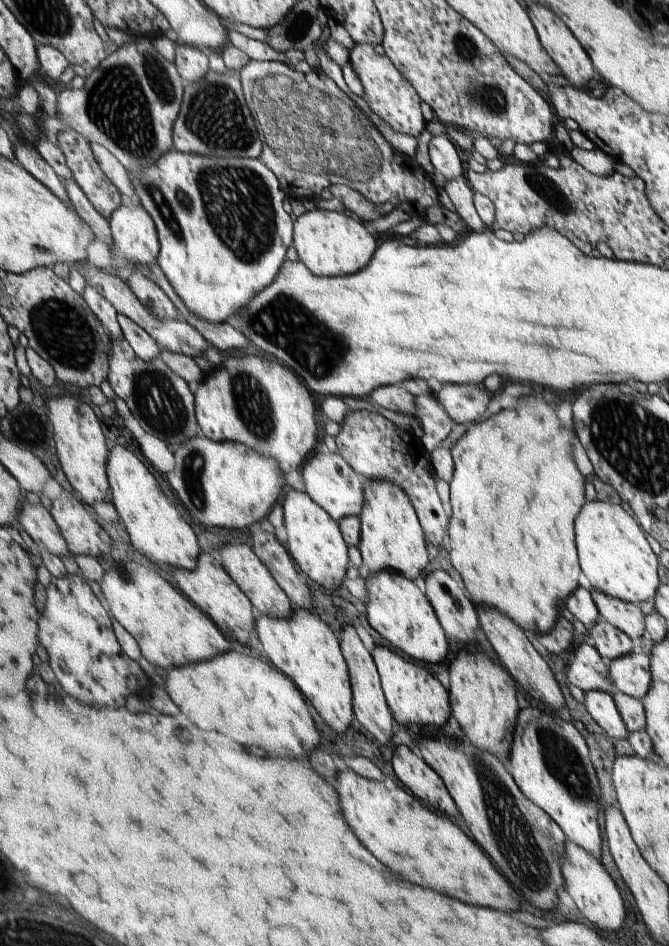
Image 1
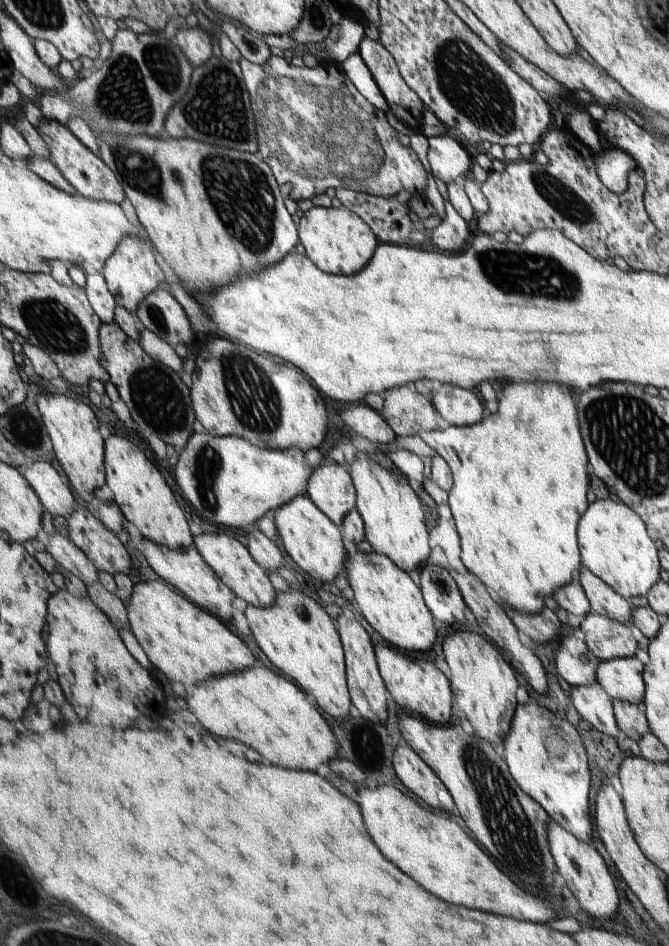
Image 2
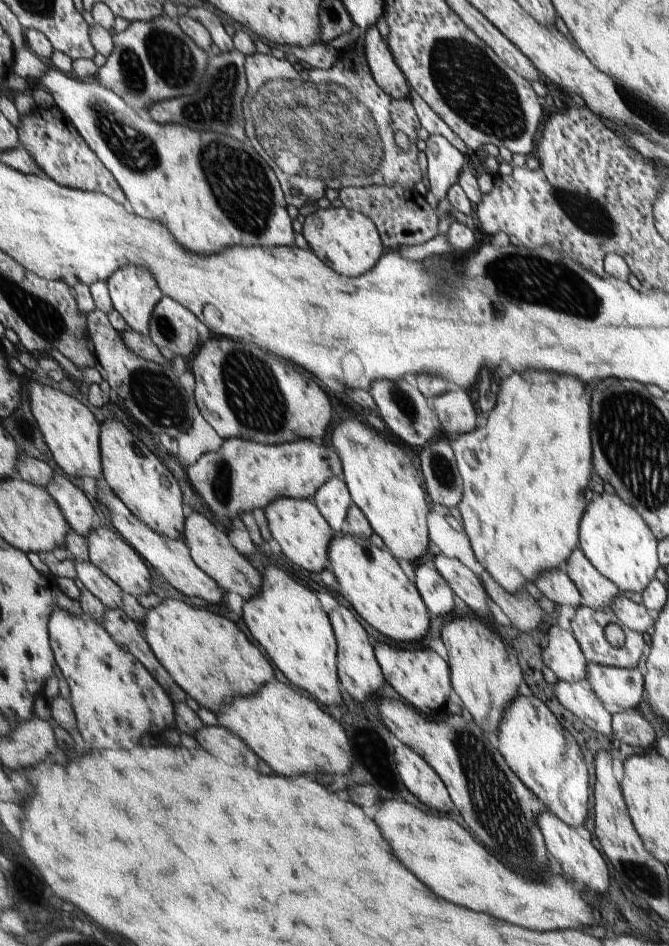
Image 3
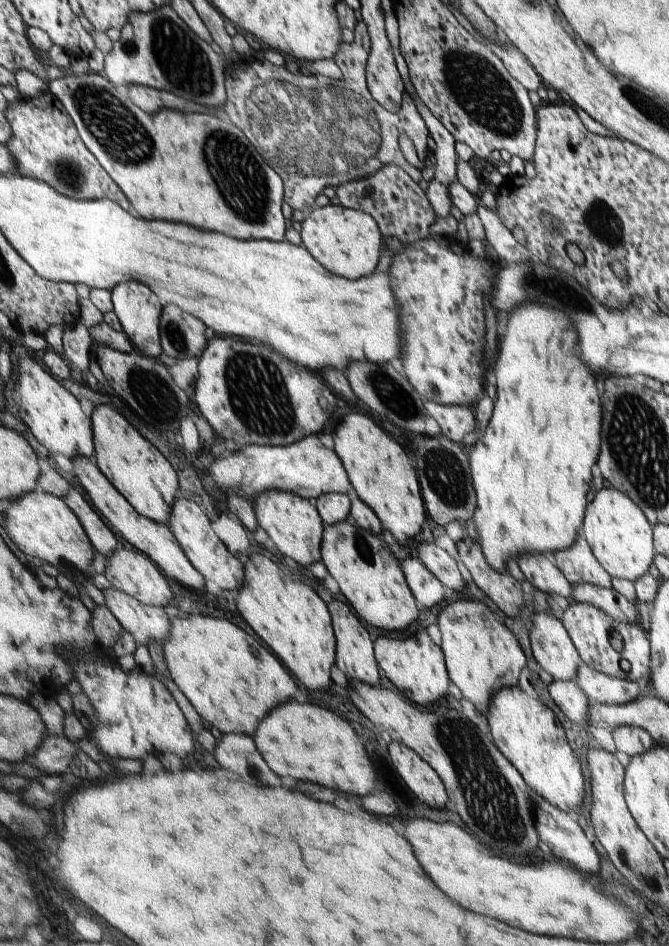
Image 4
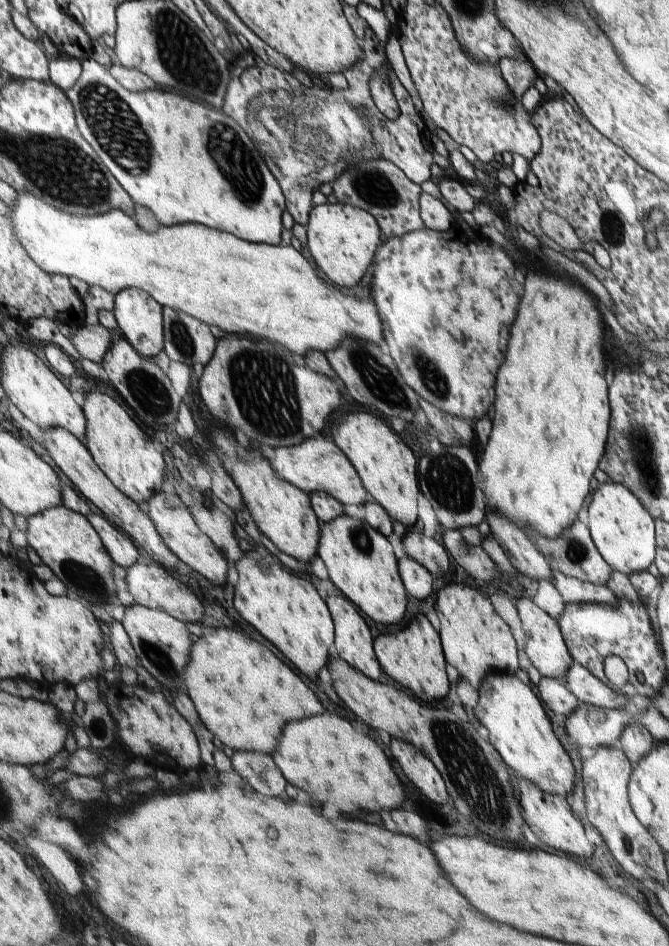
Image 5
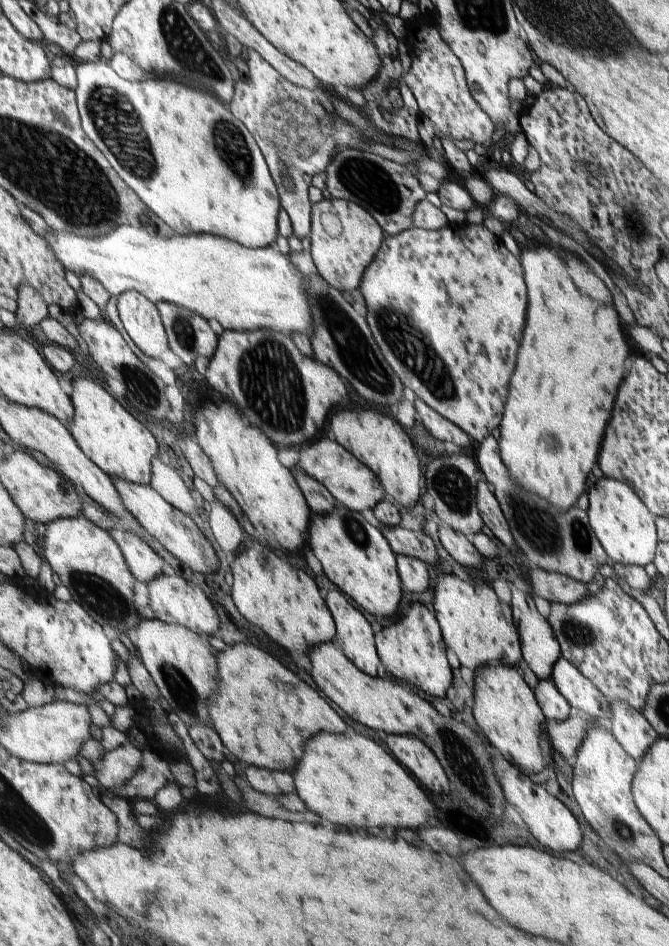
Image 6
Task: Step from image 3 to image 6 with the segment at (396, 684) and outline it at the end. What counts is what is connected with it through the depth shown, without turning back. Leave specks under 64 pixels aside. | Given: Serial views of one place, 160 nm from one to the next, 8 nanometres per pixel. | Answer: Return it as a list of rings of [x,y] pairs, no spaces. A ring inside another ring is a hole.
[[[414,602],[398,622],[378,630],[375,634],[375,647],[386,671],[405,684],[412,684],[432,696],[444,699],[452,691],[454,676],[446,659],[447,646],[440,630],[435,614],[424,604]]]

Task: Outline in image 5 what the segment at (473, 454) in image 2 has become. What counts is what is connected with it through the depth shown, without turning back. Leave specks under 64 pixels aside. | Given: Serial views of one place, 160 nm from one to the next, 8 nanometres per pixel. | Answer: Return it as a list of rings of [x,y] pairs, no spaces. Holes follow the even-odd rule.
[[[530,272],[526,276],[524,284],[524,298],[518,306],[518,316],[516,322],[511,326],[509,343],[505,361],[498,369],[495,384],[495,414],[493,427],[489,441],[487,442],[484,456],[479,460],[479,471],[484,474],[485,498],[490,508],[490,512],[500,513],[503,517],[508,517],[520,528],[530,527],[536,529],[540,534],[548,538],[557,537],[566,527],[569,527],[577,518],[580,508],[584,506],[584,498],[590,492],[590,480],[594,476],[594,470],[598,468],[598,462],[604,454],[606,448],[606,436],[608,436],[608,426],[610,426],[610,404],[608,404],[608,382],[606,382],[606,356],[604,356],[604,320],[602,314],[596,308],[594,298],[574,284],[571,277],[569,280],[546,276],[546,274],[536,274]]]

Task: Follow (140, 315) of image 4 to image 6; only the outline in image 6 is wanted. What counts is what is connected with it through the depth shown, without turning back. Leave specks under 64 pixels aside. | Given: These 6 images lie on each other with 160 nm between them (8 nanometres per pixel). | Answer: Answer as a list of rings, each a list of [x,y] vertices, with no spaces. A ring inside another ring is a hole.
[[[129,291],[118,297],[117,309],[120,322],[134,344],[146,356],[160,358],[169,342],[157,305],[140,291]]]

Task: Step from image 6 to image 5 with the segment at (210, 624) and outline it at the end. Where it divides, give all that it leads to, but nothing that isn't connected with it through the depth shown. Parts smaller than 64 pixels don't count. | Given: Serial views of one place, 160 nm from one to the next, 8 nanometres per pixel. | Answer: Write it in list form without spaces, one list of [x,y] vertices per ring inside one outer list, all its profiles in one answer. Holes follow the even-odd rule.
[[[133,564],[126,569],[125,582],[128,585],[128,590],[132,594],[134,600],[138,605],[149,609],[158,609],[166,611],[169,615],[180,620],[180,622],[195,622],[204,627],[202,620],[204,620],[204,606],[200,604],[200,600],[194,596],[194,592],[178,582],[176,578],[172,578],[162,565],[155,564]]]

